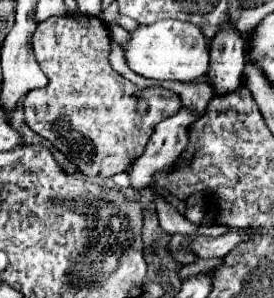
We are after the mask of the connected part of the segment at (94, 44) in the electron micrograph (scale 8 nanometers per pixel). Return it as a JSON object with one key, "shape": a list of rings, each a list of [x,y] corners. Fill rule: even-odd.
{"shape":[[[50,17],[38,25],[32,47],[40,69],[48,77],[48,85],[32,89],[24,97],[26,123],[88,177],[106,179],[126,171],[128,161],[146,149],[154,127],[182,109],[182,101],[174,91],[158,87],[138,91],[112,69],[108,59],[110,29],[98,17]],[[138,97],[144,97],[148,103],[146,115],[138,115]]]}

